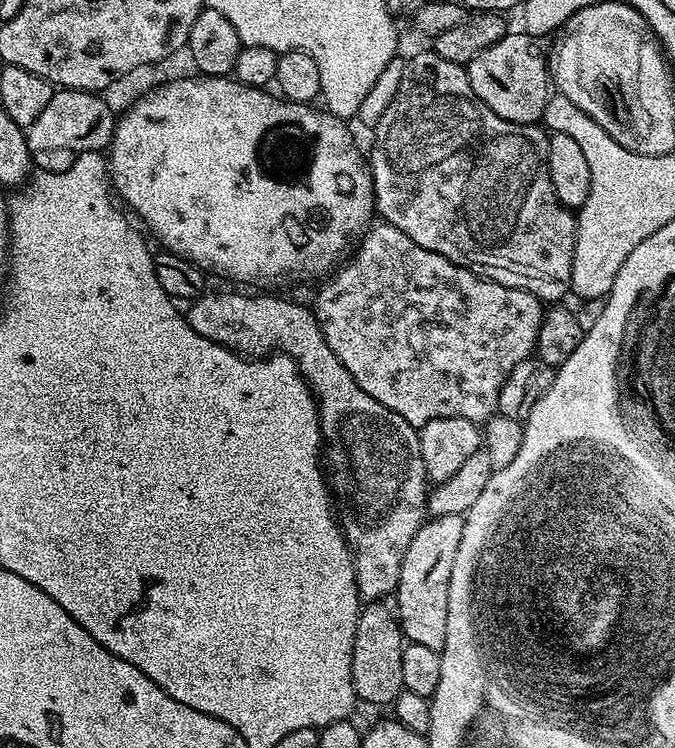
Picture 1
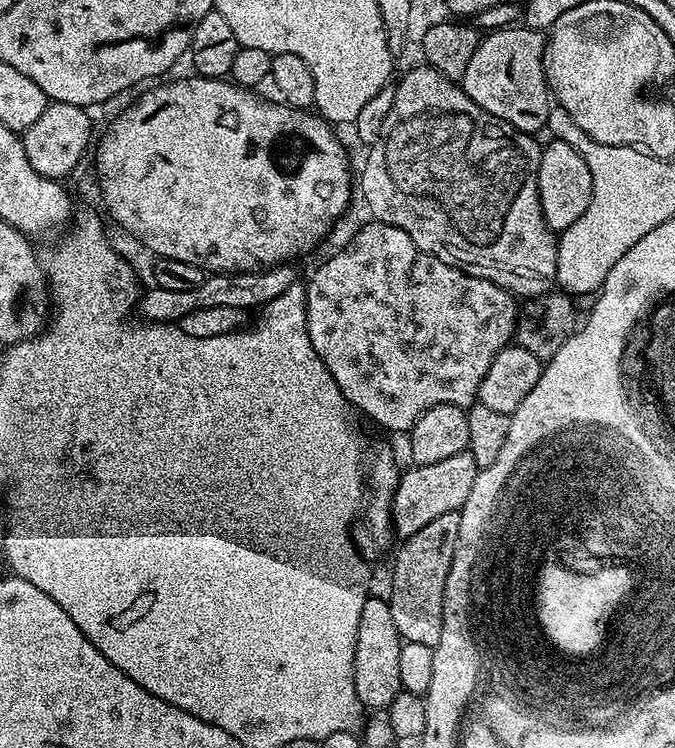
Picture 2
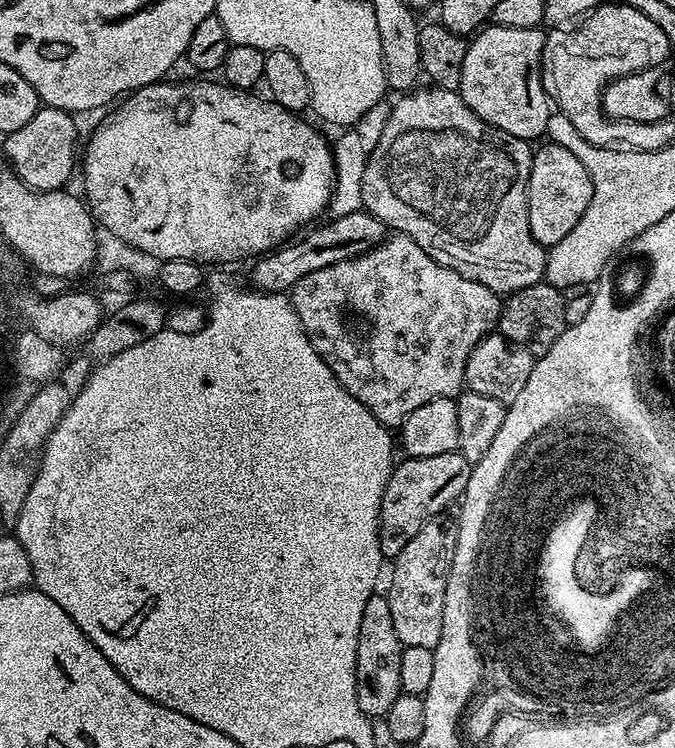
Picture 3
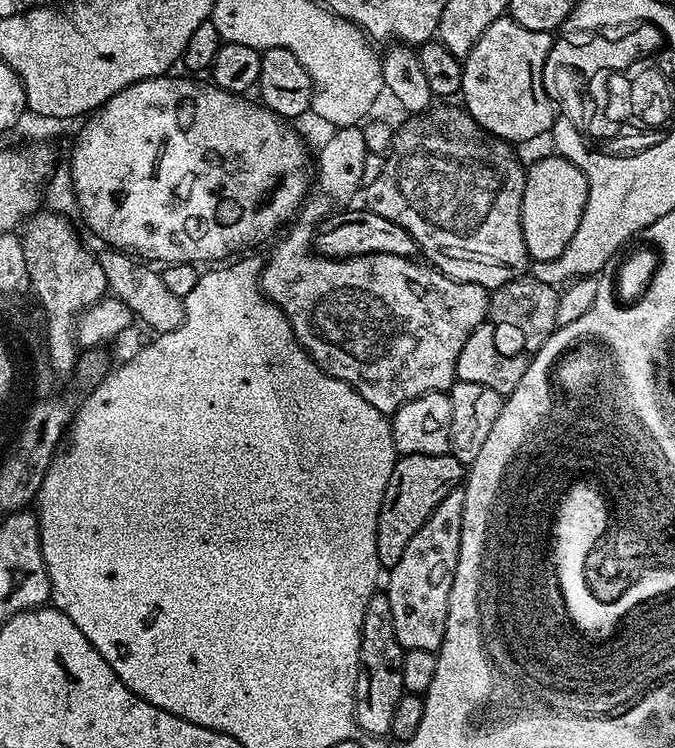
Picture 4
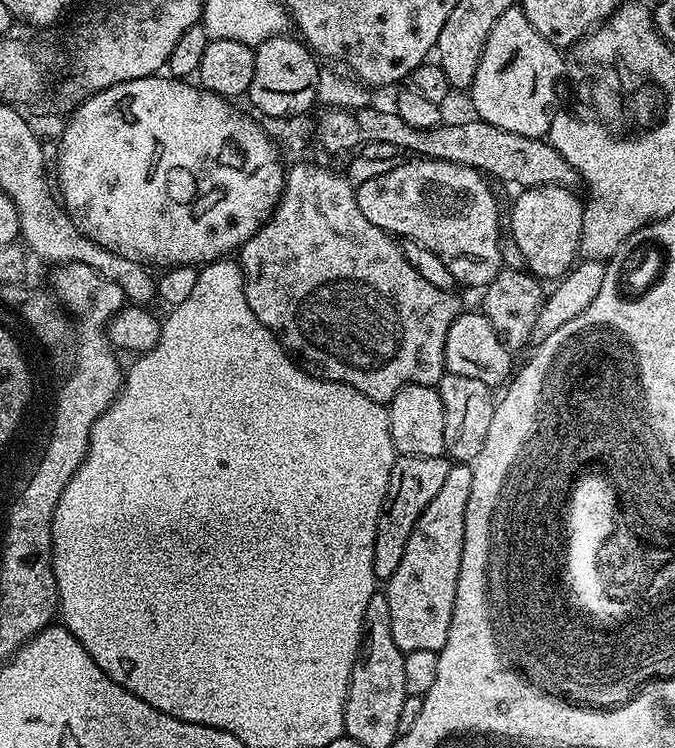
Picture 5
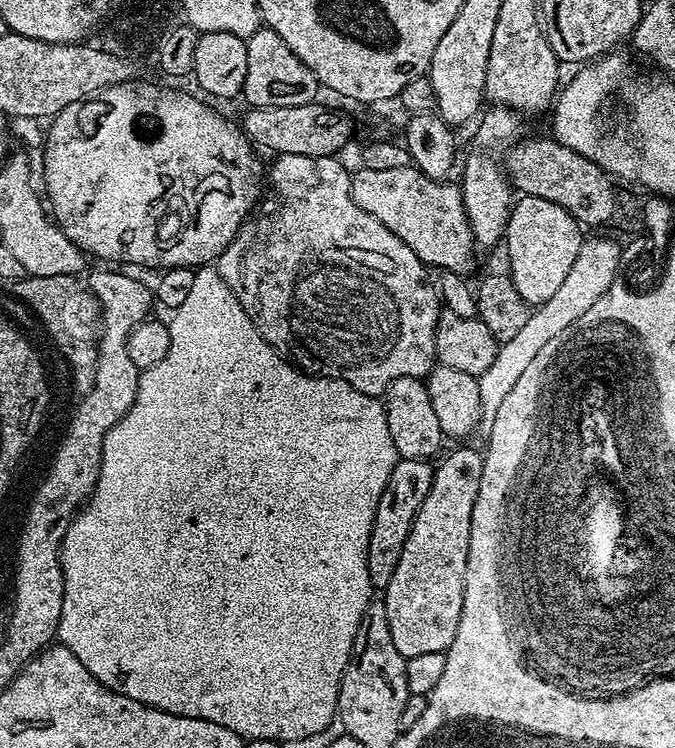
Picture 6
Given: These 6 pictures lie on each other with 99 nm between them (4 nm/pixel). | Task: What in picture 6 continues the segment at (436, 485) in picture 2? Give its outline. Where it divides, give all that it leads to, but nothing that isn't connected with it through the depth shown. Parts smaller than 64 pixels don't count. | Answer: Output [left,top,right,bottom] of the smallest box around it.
[366,458,433,590]

